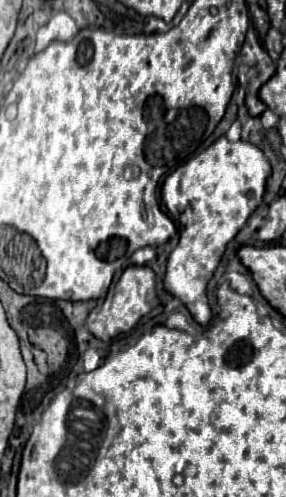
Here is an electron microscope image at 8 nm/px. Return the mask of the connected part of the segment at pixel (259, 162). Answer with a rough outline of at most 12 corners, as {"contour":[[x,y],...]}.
{"contour":[[220,137],[162,202],[180,235],[164,287],[196,323],[226,245],[262,203],[270,163]]}

